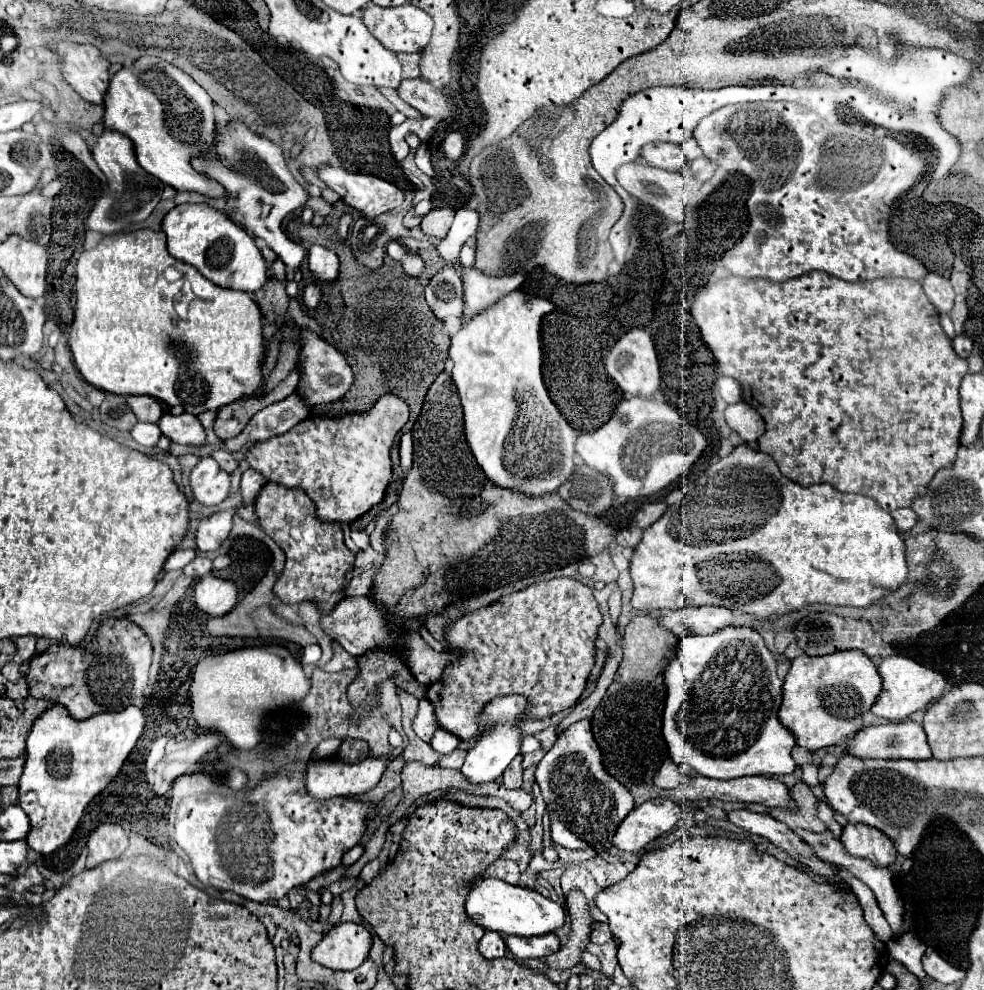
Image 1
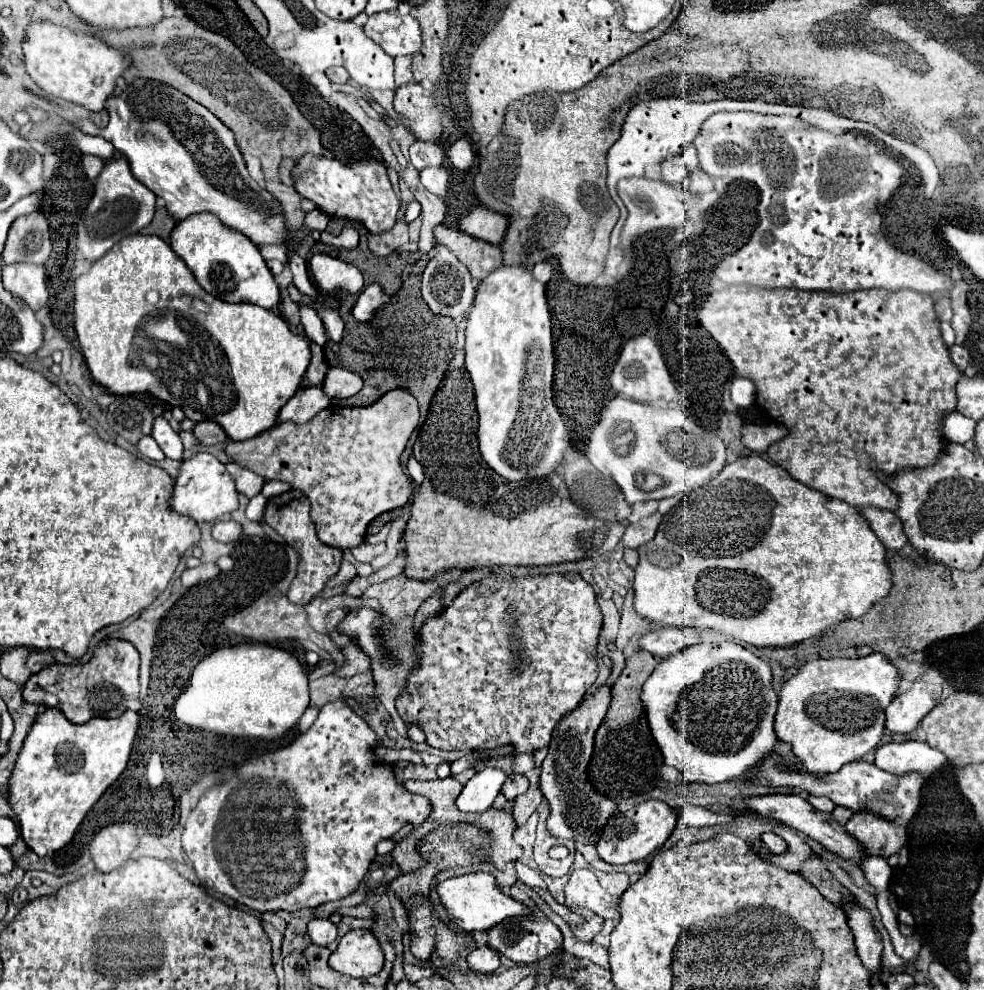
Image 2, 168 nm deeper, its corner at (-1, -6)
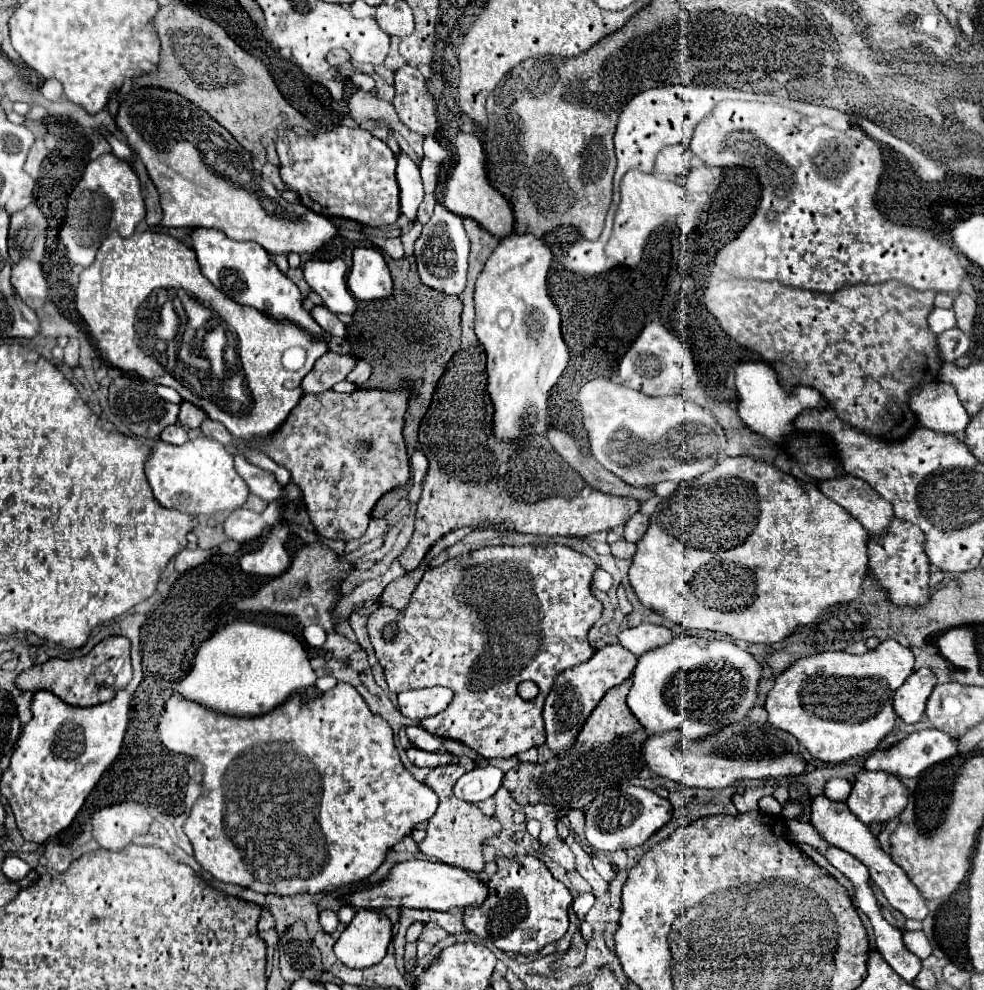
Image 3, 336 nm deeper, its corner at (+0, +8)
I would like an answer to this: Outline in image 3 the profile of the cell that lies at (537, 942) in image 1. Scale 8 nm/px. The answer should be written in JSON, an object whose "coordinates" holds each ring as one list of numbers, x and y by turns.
{"coordinates":[[518,855,514,859,496,857,496,865,498,871,488,881,486,901,480,907,464,909,464,927,512,955,532,955,544,945,558,941,568,931,570,889,552,877,544,861,532,855]]}

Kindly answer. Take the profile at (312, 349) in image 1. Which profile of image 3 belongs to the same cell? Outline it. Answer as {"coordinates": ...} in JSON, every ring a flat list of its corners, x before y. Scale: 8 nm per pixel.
{"coordinates":[[358,361,358,365,354,367,354,371,350,373,348,381,356,383,356,385,362,385,362,383,366,383,370,379,370,375,372,375,372,367,366,361]]}

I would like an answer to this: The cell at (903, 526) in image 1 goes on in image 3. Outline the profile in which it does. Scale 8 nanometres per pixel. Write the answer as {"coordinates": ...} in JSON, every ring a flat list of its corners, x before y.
{"coordinates":[[838,475,820,483,820,491,842,505,870,535,886,529,894,517,892,505,884,501,866,481,852,475]]}

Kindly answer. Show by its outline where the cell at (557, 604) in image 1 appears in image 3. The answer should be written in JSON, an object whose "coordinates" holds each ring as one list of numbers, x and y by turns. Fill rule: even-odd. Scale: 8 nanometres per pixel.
{"coordinates":[[502,545,502,547,482,547,482,549,476,549,476,551,470,551,466,555,458,555,454,559,448,559,446,563,442,563,440,567,428,567,418,583,418,587,414,589,412,593,412,599,410,599,410,605,404,613,400,613,398,609,394,607,386,607,386,605,378,605,370,615,368,615,368,623,366,623,366,629,368,629,368,635,370,635,370,643,376,651,376,657,384,669,384,675,386,675,386,683,388,683,388,689,392,693,400,693,400,691,406,691,406,689,422,689,422,687,436,687,436,685,442,685,442,687,448,687,452,689,454,697,450,701,450,705,438,713,438,715,432,715,432,717,424,717,420,721,420,725,430,731,430,733,436,733,444,739,454,739,454,741,460,741,464,743,466,747,470,747,472,751,476,751,478,755,482,755,484,759,492,759,492,757,512,757,512,755,518,755,522,751,528,751,532,747,540,747,546,743,546,733,544,733,544,721,542,721,542,707,544,707,544,701,546,701,546,695,550,693,550,687,554,683,554,675,562,673,564,669,580,663,580,661,586,661,592,657,594,649,590,647,588,643,588,631,590,627,600,619,602,615,602,603,592,595,590,591,590,579,592,579,592,573,596,569,596,563,584,555,584,553,578,553,570,547,564,547,564,545,548,545,548,549,544,545,522,545,522,547,510,547,510,545],[388,623,398,623,398,637,396,641,384,641,382,637,382,629,388,625],[522,681,534,681,538,687,540,687,540,693,532,699,532,701,524,701,516,687,518,683]]}

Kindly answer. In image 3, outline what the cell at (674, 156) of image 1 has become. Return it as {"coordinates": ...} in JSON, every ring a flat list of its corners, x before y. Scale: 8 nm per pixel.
{"coordinates":[[672,145,660,151,656,165,656,173,668,173,668,175,686,175,690,171,690,151,684,145]]}

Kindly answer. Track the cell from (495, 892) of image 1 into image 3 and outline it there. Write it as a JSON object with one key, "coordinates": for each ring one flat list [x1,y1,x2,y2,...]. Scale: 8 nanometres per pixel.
{"coordinates":[[410,859,394,865,390,873,376,885,356,889,352,893,344,895,346,905,352,905,356,909,362,907,410,907,410,909,432,909,432,911,452,911,452,909,464,909,464,907,476,907,486,901,488,887,476,879,470,877,464,869,450,867,444,863,432,863,424,859]]}

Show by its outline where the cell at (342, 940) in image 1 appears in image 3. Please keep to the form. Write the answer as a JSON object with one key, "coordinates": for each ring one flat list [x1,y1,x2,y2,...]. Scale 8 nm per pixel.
{"coordinates":[[358,909,334,945,336,957,352,967,364,969,384,959,392,939,390,919,376,909]]}

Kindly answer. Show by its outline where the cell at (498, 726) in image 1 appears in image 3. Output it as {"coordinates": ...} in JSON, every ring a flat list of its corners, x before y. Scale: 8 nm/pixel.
{"coordinates":[[478,765,458,779,454,793,468,803,484,801,498,791,498,787,502,785,502,777,504,773,498,767]]}

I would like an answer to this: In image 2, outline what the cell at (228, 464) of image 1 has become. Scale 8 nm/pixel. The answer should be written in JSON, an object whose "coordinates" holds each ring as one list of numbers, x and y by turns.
{"coordinates":[[233,461,225,463,225,467,231,473,231,477,235,479,237,491,243,491,247,497,255,497,257,493,261,493,265,481,259,475,255,475,253,471,247,471,245,467,241,467,241,465,233,463]]}

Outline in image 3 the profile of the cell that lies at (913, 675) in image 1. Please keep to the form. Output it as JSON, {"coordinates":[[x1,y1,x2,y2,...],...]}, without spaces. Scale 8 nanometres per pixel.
{"coordinates":[[918,669,894,695,894,709,906,723,920,723,926,717,926,701,936,685,936,675,930,669]]}

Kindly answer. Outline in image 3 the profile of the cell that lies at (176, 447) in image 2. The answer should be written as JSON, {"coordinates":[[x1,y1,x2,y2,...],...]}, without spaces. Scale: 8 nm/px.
{"coordinates":[[172,425,170,429,164,429,164,431,162,431,160,439,166,441,166,443,172,443,172,445,182,445,182,443,188,441,188,433,186,433,182,427]]}

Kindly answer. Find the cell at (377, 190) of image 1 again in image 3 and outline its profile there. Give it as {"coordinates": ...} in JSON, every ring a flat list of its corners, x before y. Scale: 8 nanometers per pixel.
{"coordinates":[[334,127,332,131,298,135,292,129,278,129,276,153,280,157,280,179,286,189,298,193,302,205,324,217,344,217,368,227,394,225,400,217,400,187,396,181,396,155,392,149,362,127]]}

